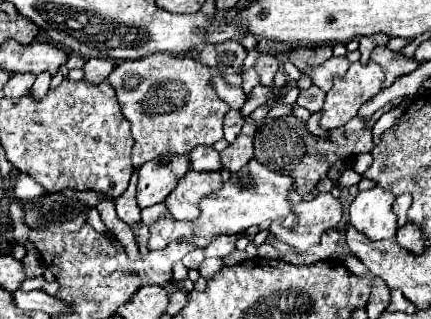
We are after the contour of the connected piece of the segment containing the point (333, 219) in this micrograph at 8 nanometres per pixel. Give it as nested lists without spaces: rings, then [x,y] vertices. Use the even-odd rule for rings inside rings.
[[[319,193],[315,199],[303,201],[303,221],[307,221],[305,231],[287,229],[281,223],[273,223],[269,231],[279,241],[291,245],[295,251],[305,251],[317,245],[327,229],[335,229],[341,221],[341,215],[343,215],[341,201],[335,199],[331,193]]]

